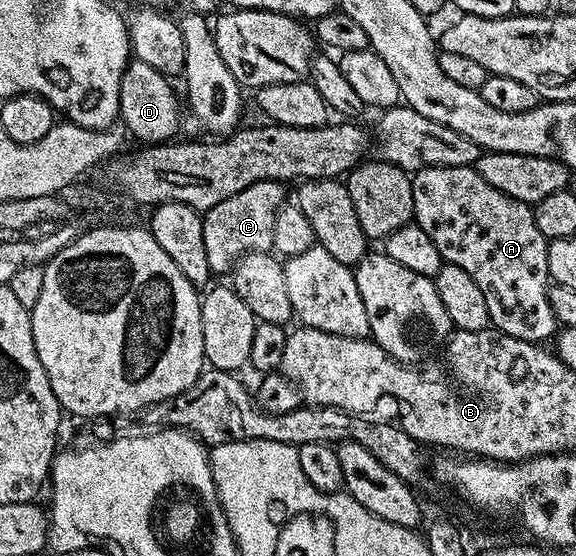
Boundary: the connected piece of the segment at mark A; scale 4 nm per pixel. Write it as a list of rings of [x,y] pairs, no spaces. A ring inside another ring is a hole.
[[[424,166],[412,175],[412,221],[435,243],[445,262],[463,268],[471,280],[479,284],[487,300],[487,312],[492,329],[524,342],[545,344],[558,333],[559,323],[549,299],[549,265],[547,252],[550,239],[539,232],[530,203],[520,202],[499,188],[491,188],[473,166]]]

